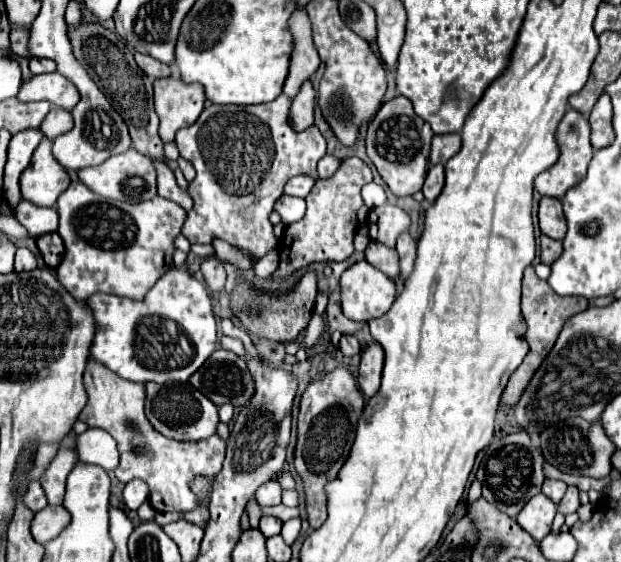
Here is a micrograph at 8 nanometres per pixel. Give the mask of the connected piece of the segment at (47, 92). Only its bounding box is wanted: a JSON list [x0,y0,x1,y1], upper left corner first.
[17,71,79,111]

